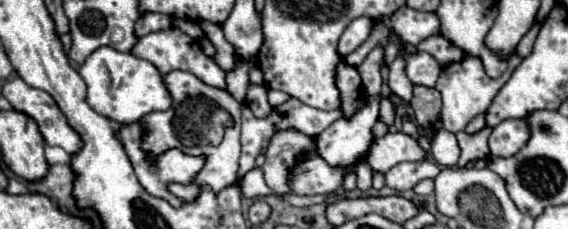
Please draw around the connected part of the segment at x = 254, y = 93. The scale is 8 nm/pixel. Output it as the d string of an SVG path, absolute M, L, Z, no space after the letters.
M250 84L244 104L250 106L250 110L252 110L252 114L256 118L268 116L270 110L272 110L272 106L268 102L268 88L264 84Z

